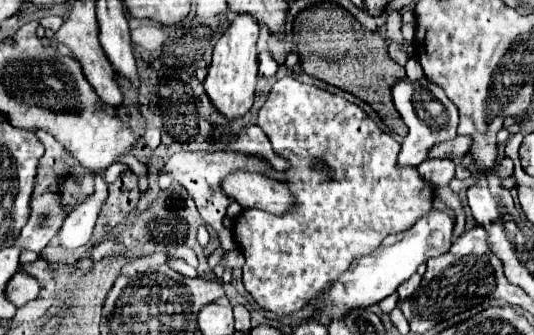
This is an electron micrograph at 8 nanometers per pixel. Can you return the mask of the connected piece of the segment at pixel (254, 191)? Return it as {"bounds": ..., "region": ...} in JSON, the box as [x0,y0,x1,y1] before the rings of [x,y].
{"bounds":[223,173,295,215],"region":[[[231,173],[223,181],[223,191],[233,197],[243,209],[263,209],[273,215],[285,215],[295,207],[295,197],[285,183],[279,183],[261,173]]]}

